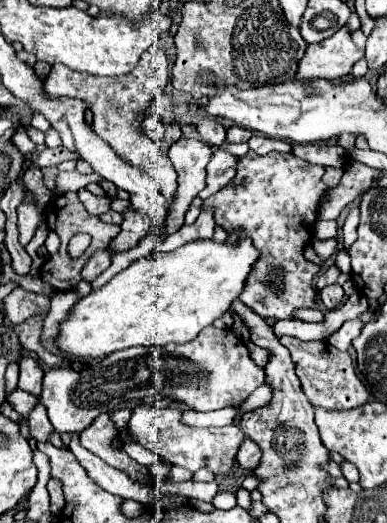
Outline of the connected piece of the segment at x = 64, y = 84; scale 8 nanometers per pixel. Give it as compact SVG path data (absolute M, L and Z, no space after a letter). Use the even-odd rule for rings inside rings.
M155 41L139 59L137 67L127 73L127 75L119 75L119 77L97 77L97 75L89 75L83 71L73 71L61 63L51 67L51 73L45 77L45 91L51 97L83 97L83 101L91 103L91 111L93 111L93 131L105 139L117 153L121 153L121 157L125 157L125 161L129 161L131 165L137 165L141 171L149 173L161 193L167 197L167 201L173 199L173 189L177 189L177 173L167 157L165 151L161 151L143 131L141 123L143 123L143 113L149 109L151 101L155 99L155 95L163 95L165 85L169 83L169 75L167 75L167 59L165 59L165 51L161 49L161 45Z

